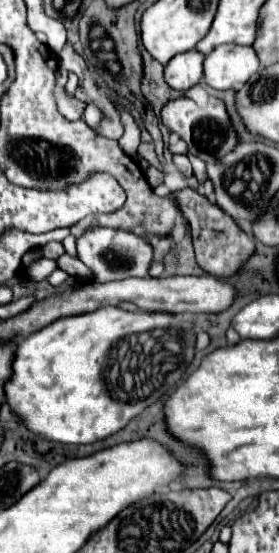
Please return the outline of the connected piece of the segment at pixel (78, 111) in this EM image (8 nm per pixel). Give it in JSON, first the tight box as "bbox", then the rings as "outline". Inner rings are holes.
{"bbox":[56,70,84,120],"outline":[[[58,70],[58,78],[56,78],[56,102],[58,102],[58,110],[62,116],[66,116],[68,120],[80,120],[82,112],[84,112],[84,102],[80,102],[78,98],[70,98],[64,94],[64,84],[66,84],[68,72],[66,70]]]}

